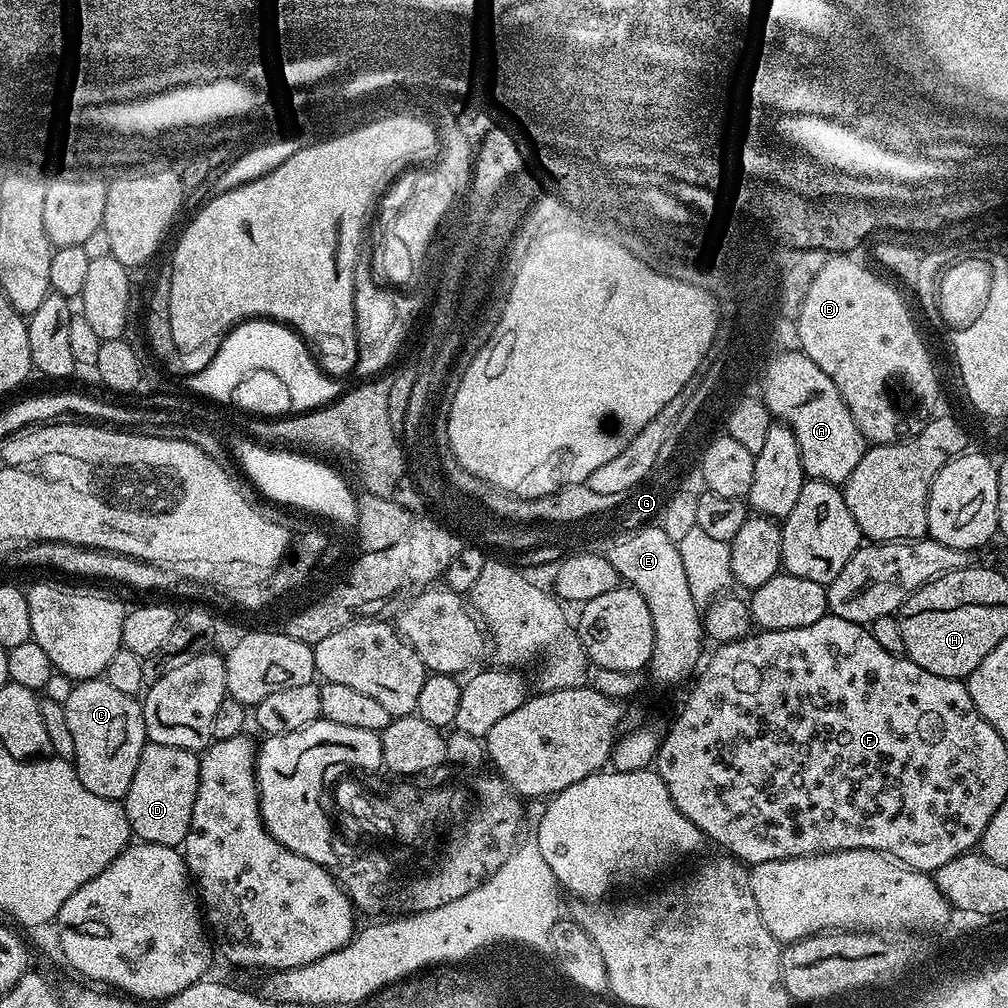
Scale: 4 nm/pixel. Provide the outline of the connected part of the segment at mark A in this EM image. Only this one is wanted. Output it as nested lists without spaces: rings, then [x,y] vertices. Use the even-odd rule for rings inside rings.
[[[799,350],[781,351],[771,358],[768,369],[762,372],[762,399],[773,417],[787,424],[794,438],[798,438],[805,477],[843,485],[850,474],[854,474],[854,466],[862,462],[866,441],[838,386],[834,386],[820,367]]]

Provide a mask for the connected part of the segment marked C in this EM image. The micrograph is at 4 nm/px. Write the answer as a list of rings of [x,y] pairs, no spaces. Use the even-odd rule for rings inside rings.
[[[103,678],[81,680],[73,683],[70,698],[66,698],[64,713],[66,723],[70,725],[70,735],[74,738],[74,754],[72,760],[78,774],[78,782],[90,794],[98,794],[103,800],[123,801],[124,795],[130,790],[130,782],[134,782],[134,770],[138,770],[138,758],[142,758],[144,745],[149,743],[144,721],[144,705],[130,694],[122,694],[122,690],[110,686]]]

